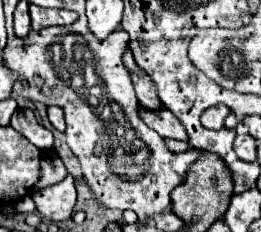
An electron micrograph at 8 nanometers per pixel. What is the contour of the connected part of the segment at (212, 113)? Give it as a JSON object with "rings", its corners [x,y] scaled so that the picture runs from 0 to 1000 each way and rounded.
{"rings":[[[866,453],[797,461],[797,470],[774,487],[774,530],[782,530],[782,547],[797,547],[797,556],[843,556],[843,547],[858,547],[858,513],[866,513],[874,487],[881,487],[881,470],[874,470]]]}

